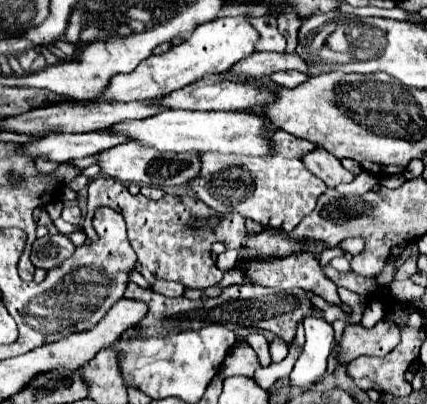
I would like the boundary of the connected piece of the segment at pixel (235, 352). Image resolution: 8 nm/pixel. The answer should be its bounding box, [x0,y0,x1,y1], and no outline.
[220,344,260,378]

